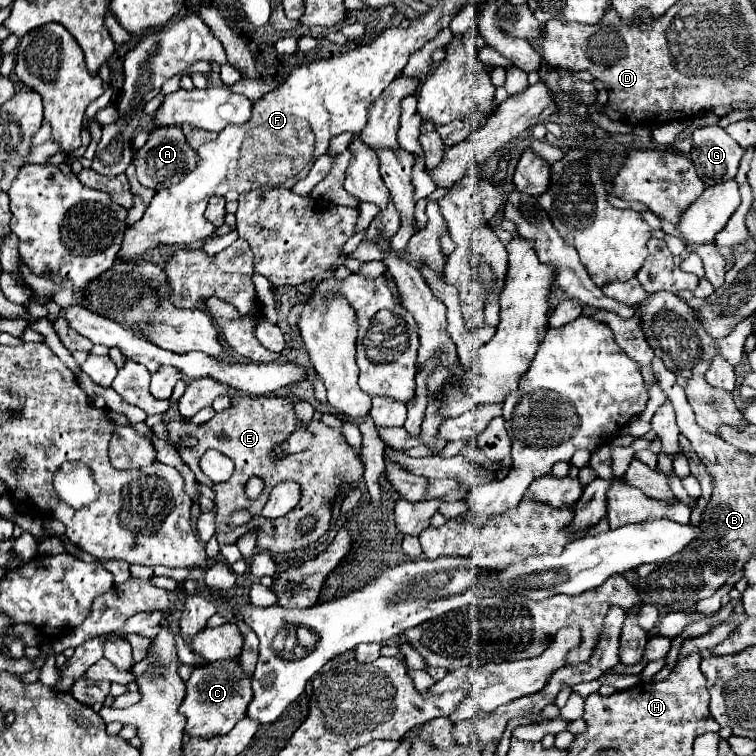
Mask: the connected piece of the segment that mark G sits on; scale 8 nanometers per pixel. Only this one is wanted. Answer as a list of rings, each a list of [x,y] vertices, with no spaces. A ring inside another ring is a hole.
[[[713,125],[693,131],[691,161],[705,185],[725,183],[735,177],[743,149],[735,143],[725,129]]]

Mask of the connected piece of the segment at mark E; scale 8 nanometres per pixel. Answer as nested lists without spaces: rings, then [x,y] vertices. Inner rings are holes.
[[[235,395],[233,397],[233,407],[215,413],[215,417],[203,425],[193,425],[193,423],[183,423],[179,421],[179,415],[175,415],[173,419],[167,421],[167,429],[169,435],[173,439],[173,443],[177,443],[181,437],[191,435],[197,439],[195,447],[181,447],[179,455],[183,457],[183,461],[191,467],[191,471],[195,473],[195,479],[203,485],[211,485],[211,479],[201,471],[199,467],[199,459],[207,449],[217,449],[223,455],[227,455],[233,463],[235,463],[235,471],[231,475],[231,479],[217,483],[213,489],[217,491],[215,497],[215,507],[217,507],[217,541],[219,545],[227,545],[227,543],[235,543],[243,533],[251,531],[253,527],[259,527],[259,539],[257,539],[257,547],[261,551],[269,551],[269,553],[287,553],[293,549],[301,549],[307,545],[313,545],[319,537],[323,537],[323,533],[329,529],[329,519],[331,519],[331,505],[329,501],[337,495],[339,485],[347,483],[347,485],[355,485],[359,481],[359,477],[363,475],[363,463],[357,459],[353,447],[331,427],[327,427],[323,421],[311,421],[311,431],[315,435],[313,445],[309,445],[305,451],[295,453],[295,455],[285,455],[281,459],[273,457],[273,449],[277,445],[281,445],[281,441],[287,441],[287,437],[297,429],[297,417],[293,411],[293,403],[271,395],[271,397],[241,397]],[[249,477],[261,477],[265,481],[265,489],[261,493],[261,497],[257,501],[249,501],[245,497],[245,483],[249,481]],[[283,481],[299,481],[301,485],[301,499],[295,505],[295,509],[291,509],[287,515],[277,517],[277,519],[265,519],[261,515],[265,503],[269,501],[269,493],[275,485],[283,483]],[[235,511],[249,511],[253,515],[253,519],[249,523],[243,525],[243,529],[235,529],[229,525],[229,519]],[[305,517],[315,517],[317,523],[313,527],[313,531],[303,533],[299,529],[299,521]]]

